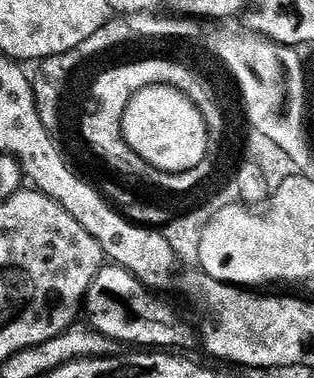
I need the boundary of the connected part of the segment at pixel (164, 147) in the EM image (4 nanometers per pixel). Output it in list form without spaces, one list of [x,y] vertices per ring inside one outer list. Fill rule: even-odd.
[[[154,86],[143,88],[138,94],[132,96],[132,100],[126,106],[122,117],[122,135],[124,143],[132,151],[138,153],[144,159],[145,165],[157,168],[160,174],[166,174],[169,168],[180,168],[190,171],[205,163],[204,155],[208,152],[210,137],[208,127],[202,118],[202,114],[191,102],[174,86]]]

